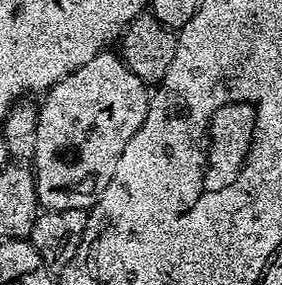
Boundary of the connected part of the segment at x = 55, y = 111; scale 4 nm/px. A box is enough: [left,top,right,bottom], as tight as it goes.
[33,51,151,212]

